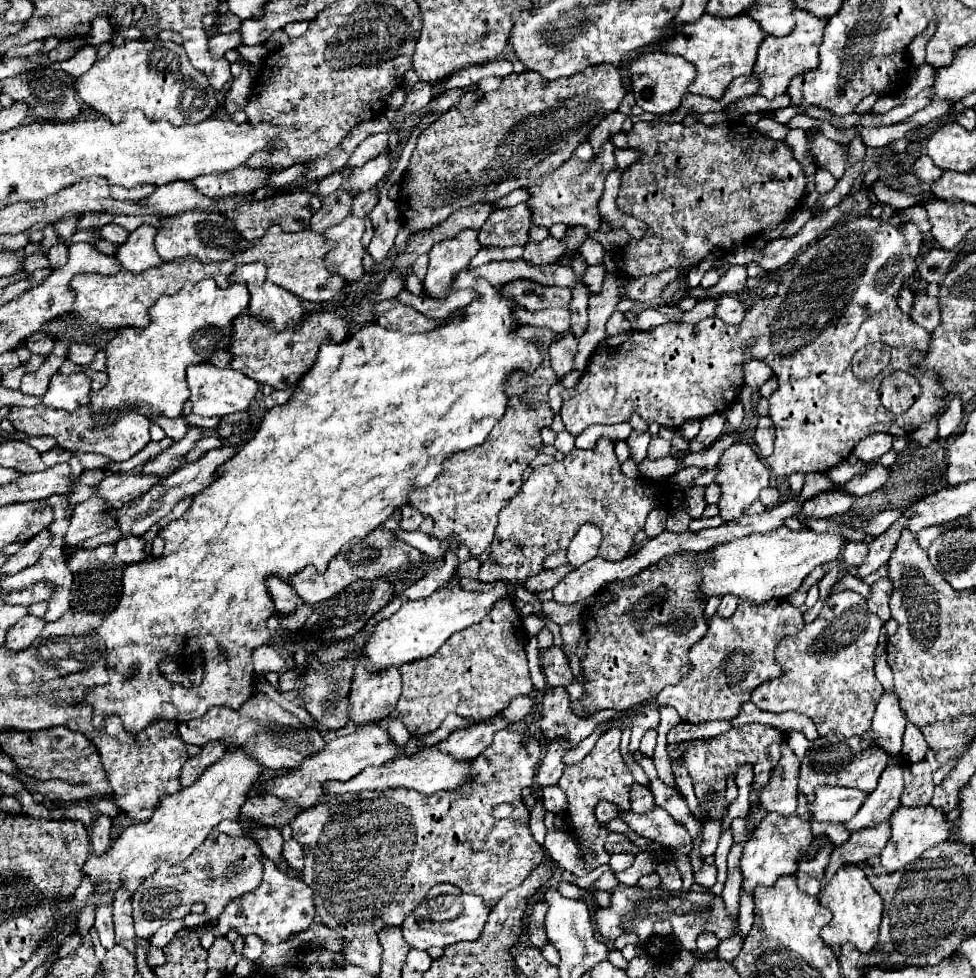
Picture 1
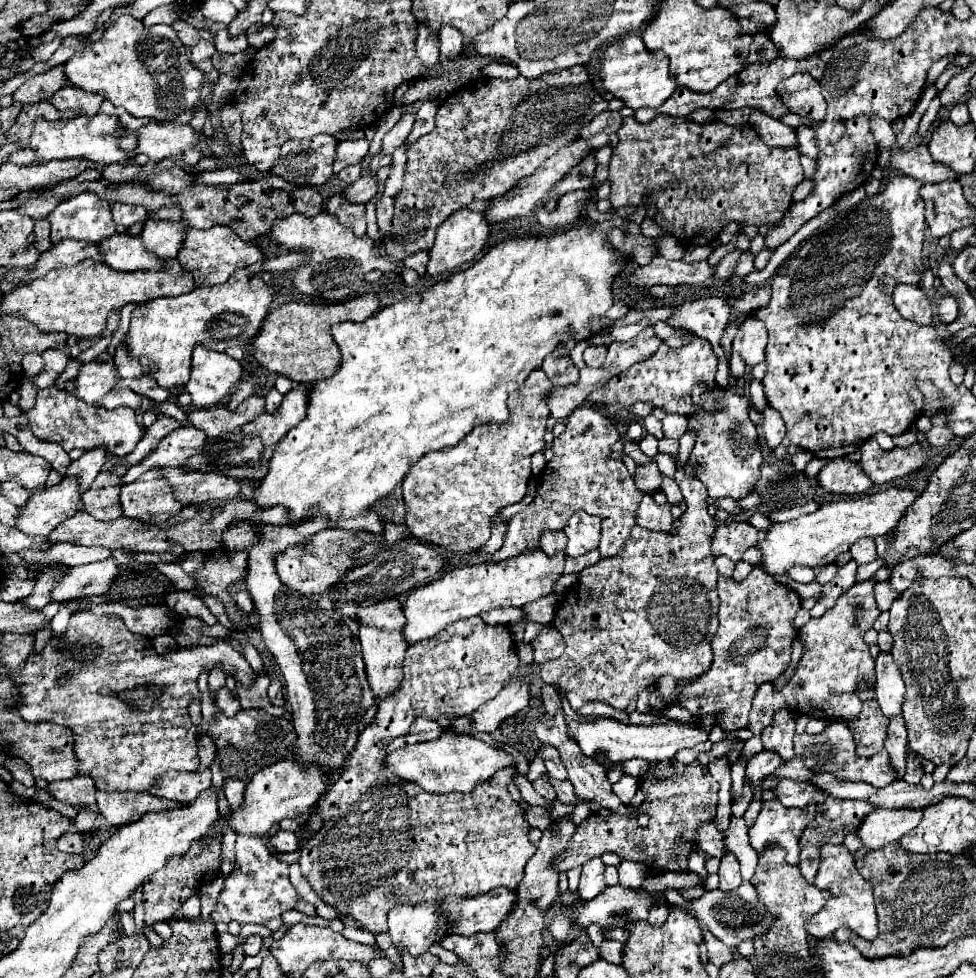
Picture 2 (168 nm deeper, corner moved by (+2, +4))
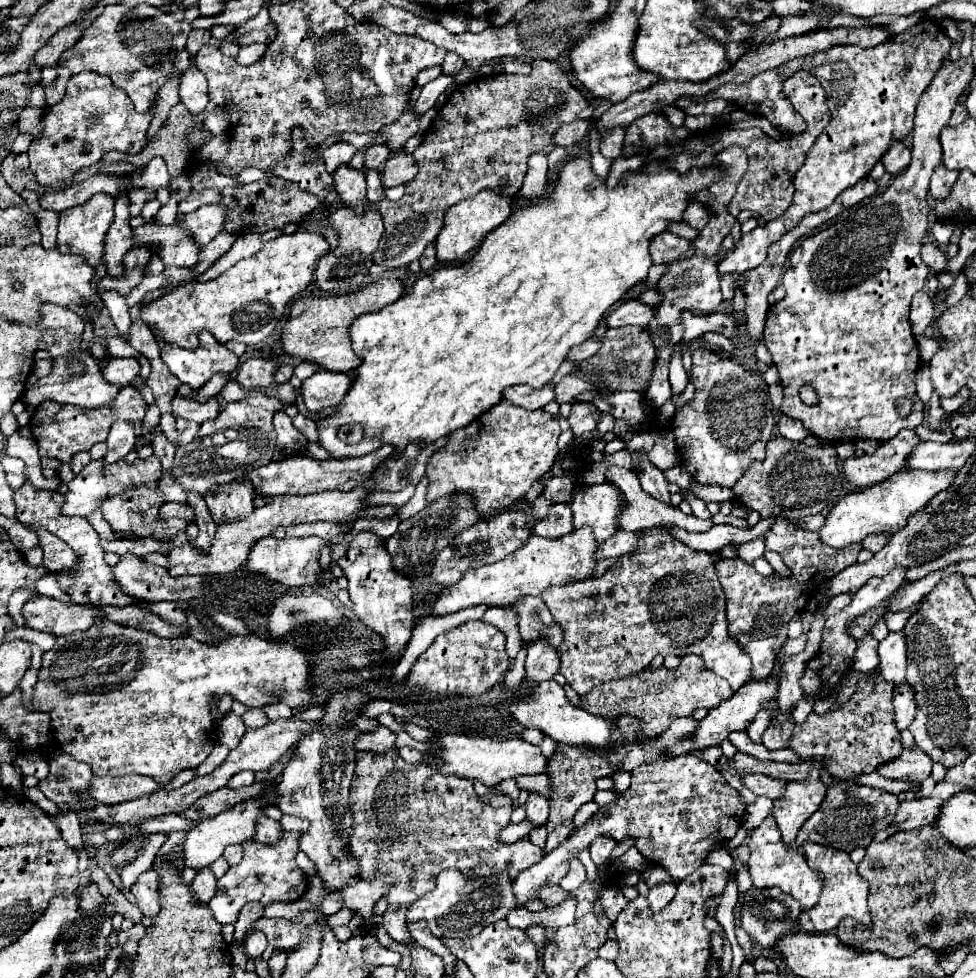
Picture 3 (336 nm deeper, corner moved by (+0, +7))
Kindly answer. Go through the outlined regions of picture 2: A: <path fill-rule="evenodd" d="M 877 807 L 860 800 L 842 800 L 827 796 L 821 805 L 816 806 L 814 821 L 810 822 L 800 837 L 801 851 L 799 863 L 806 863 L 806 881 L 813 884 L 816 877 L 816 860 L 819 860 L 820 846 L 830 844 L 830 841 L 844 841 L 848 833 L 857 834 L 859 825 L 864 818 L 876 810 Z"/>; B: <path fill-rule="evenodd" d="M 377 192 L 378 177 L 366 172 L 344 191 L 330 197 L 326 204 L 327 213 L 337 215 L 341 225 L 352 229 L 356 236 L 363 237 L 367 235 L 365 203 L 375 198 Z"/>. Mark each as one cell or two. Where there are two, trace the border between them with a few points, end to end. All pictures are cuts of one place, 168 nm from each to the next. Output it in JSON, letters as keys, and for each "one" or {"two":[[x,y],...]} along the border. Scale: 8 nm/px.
{"A":"one","B":{"two":[[342,192],[350,201],[364,203]]}}

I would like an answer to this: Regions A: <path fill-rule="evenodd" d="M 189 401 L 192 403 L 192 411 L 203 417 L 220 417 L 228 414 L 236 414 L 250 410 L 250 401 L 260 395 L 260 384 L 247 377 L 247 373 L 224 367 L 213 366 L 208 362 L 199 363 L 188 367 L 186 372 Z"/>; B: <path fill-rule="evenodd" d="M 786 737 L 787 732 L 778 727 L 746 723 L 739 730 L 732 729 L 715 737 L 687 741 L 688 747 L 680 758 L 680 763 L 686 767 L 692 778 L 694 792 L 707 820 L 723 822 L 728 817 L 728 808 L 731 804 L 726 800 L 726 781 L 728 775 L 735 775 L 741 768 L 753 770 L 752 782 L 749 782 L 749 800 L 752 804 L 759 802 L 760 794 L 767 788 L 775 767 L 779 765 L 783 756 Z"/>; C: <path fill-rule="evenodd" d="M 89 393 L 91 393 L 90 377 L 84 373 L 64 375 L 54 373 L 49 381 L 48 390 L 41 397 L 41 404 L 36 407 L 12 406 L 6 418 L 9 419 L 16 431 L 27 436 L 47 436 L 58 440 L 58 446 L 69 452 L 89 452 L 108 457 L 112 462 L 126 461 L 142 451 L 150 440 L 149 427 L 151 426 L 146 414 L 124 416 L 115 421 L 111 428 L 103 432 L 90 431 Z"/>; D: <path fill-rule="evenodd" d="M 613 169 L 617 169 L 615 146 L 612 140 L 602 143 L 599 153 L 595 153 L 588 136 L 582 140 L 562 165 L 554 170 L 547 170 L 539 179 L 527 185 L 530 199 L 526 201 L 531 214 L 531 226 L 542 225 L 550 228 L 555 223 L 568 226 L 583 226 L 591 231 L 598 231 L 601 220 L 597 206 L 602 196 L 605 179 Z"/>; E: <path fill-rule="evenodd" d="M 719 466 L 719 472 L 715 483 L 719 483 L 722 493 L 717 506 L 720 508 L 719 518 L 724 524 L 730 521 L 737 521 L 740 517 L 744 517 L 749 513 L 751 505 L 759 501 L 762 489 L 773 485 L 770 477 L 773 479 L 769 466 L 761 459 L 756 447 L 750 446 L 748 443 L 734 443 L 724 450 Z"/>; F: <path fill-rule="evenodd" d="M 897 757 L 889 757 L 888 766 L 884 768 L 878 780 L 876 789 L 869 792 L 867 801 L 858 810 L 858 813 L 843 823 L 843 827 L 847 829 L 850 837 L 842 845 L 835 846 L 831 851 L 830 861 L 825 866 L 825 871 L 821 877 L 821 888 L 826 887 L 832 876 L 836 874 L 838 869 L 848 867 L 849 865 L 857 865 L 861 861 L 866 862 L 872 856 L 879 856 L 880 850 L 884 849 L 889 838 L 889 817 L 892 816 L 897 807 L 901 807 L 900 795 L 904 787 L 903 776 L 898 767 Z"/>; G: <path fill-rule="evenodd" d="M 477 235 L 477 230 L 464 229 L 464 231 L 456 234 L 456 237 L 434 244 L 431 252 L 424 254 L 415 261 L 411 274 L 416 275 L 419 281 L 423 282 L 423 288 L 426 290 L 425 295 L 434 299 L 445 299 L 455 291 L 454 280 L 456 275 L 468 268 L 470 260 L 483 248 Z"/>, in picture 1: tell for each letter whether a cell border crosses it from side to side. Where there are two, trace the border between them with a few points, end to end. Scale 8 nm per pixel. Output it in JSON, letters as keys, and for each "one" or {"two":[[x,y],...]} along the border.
{"A":"one","B":"one","C":{"two":[[40,404],[45,407],[62,408],[65,411],[73,411],[83,405],[88,405]]},"D":"one","E":"one","F":{"two":[[888,820],[882,820],[874,826],[861,828],[850,834]]},"G":{"two":[[427,254],[428,262],[423,282]]}}

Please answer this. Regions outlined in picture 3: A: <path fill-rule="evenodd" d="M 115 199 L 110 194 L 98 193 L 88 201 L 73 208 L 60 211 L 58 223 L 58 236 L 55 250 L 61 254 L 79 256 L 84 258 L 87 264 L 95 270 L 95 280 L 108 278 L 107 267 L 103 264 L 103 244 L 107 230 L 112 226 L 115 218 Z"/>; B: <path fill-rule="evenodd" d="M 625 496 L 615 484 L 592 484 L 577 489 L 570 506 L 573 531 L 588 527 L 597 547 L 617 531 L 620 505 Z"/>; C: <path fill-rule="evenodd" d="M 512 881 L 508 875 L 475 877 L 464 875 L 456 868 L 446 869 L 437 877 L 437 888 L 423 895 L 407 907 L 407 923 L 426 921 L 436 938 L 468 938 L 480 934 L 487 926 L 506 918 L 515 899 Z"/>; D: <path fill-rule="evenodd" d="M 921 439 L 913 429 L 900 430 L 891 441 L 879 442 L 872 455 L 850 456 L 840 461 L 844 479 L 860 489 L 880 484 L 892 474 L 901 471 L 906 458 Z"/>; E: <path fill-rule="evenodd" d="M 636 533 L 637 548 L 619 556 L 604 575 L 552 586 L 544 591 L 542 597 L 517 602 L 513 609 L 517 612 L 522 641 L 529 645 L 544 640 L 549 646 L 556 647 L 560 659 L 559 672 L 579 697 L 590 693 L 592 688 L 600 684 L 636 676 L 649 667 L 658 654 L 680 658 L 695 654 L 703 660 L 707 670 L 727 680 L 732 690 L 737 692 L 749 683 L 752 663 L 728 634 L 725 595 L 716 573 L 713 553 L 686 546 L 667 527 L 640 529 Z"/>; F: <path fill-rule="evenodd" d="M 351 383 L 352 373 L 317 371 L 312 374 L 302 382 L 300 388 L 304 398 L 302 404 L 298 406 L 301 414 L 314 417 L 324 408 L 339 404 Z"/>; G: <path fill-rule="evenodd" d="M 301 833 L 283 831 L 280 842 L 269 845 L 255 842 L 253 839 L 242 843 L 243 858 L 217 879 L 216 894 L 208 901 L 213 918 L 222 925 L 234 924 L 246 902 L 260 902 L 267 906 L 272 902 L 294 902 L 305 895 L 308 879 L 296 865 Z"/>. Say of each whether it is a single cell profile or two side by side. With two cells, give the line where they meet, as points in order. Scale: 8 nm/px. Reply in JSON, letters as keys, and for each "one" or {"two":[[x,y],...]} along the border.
{"A":"one","B":"one","C":"one","D":"one","E":{"two":[[542,597],[543,604],[563,634],[562,641],[557,646],[557,649]]},"F":"one","G":"one"}

